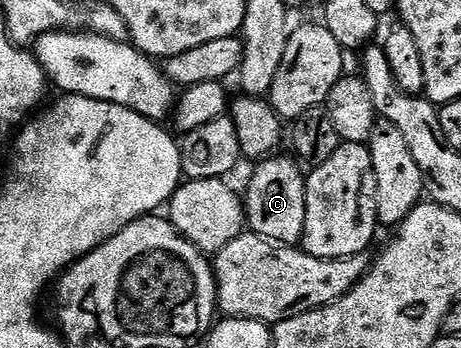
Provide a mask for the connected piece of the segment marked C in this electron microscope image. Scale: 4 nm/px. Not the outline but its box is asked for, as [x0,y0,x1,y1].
[245,155,307,246]

